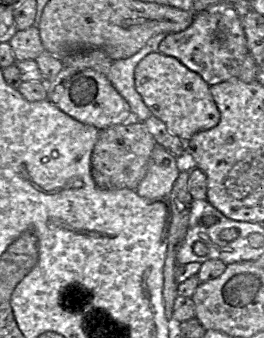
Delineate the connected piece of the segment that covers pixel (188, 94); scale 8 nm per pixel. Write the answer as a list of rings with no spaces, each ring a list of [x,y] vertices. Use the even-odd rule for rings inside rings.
[[[159,52],[148,54],[137,64],[134,82],[136,91],[152,116],[164,122],[169,132],[184,142],[220,122],[220,112],[210,92],[210,85],[174,57]]]

